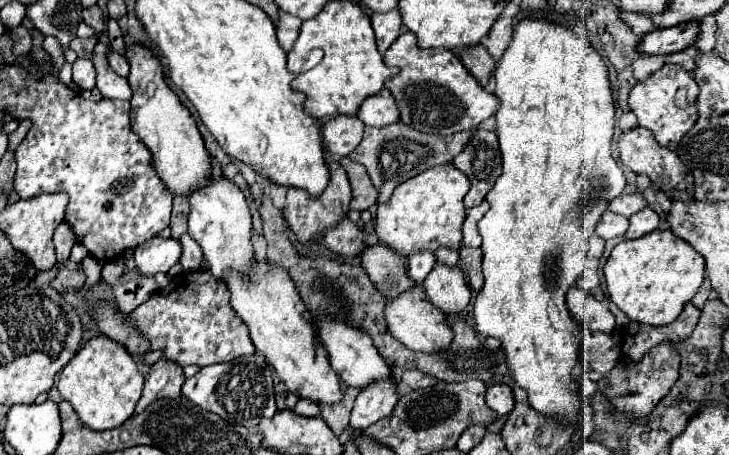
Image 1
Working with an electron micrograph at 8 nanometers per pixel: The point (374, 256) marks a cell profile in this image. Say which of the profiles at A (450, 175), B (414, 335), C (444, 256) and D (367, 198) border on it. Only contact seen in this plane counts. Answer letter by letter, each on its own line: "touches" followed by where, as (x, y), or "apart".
A: touches (392, 249)
B: touches (402, 292)
C: apart
D: apart

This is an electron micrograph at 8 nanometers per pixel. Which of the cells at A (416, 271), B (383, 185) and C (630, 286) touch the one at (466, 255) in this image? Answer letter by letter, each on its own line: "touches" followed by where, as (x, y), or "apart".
A: apart
B: apart
C: apart

